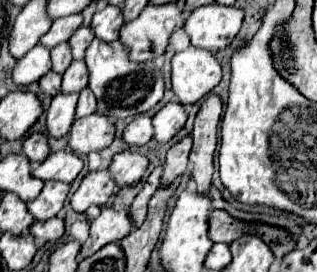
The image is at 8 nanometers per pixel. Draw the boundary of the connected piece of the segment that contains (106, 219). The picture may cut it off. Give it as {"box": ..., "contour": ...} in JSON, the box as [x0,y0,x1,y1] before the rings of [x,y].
{"box":[81,208,133,256],"contour":[[[101,208],[101,214],[91,222],[89,238],[81,248],[81,256],[93,256],[97,250],[101,250],[109,242],[119,242],[125,234],[133,230],[133,220],[129,216],[129,210],[113,210],[113,208]]]}

